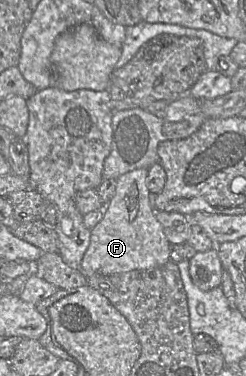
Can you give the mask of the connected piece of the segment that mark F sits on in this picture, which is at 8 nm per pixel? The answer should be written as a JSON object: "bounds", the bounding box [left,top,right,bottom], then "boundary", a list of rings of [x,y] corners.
{"bounds":[79,168,170,277],"boundary":[[[141,168],[116,179],[115,193],[104,204],[102,219],[90,230],[90,244],[79,267],[86,277],[148,270],[170,260],[170,242],[151,208],[147,174],[148,169]]]}

